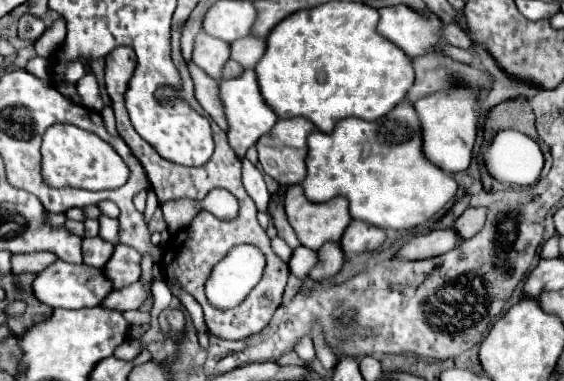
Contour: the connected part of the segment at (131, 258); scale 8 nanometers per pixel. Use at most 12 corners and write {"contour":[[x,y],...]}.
{"contour":[[116,246],[106,274],[114,288],[140,280],[140,252]]}

